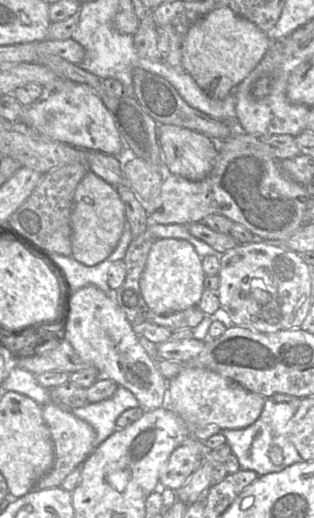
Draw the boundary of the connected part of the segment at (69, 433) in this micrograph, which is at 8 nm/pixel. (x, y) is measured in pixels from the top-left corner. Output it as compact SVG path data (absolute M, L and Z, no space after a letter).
M50 402L42 407L42 416L49 429L54 446L54 463L51 469L37 482L35 489L59 487L63 480L81 465L94 451L96 433L85 421L77 418L72 409L63 409Z

